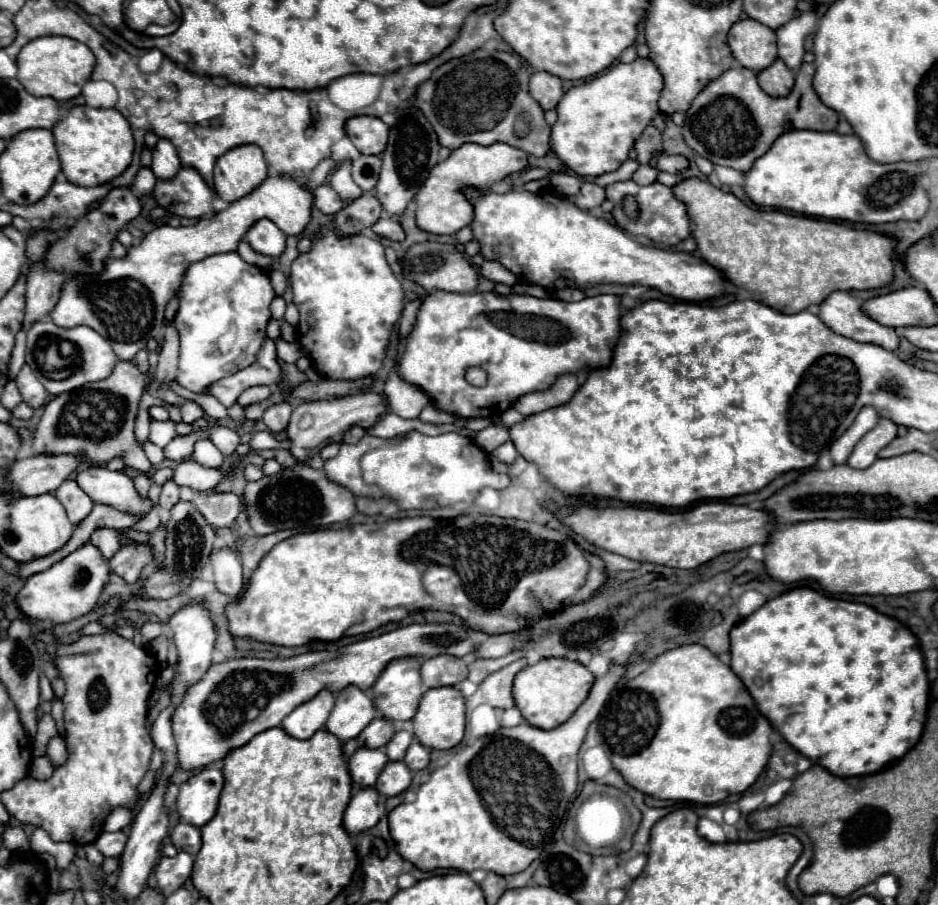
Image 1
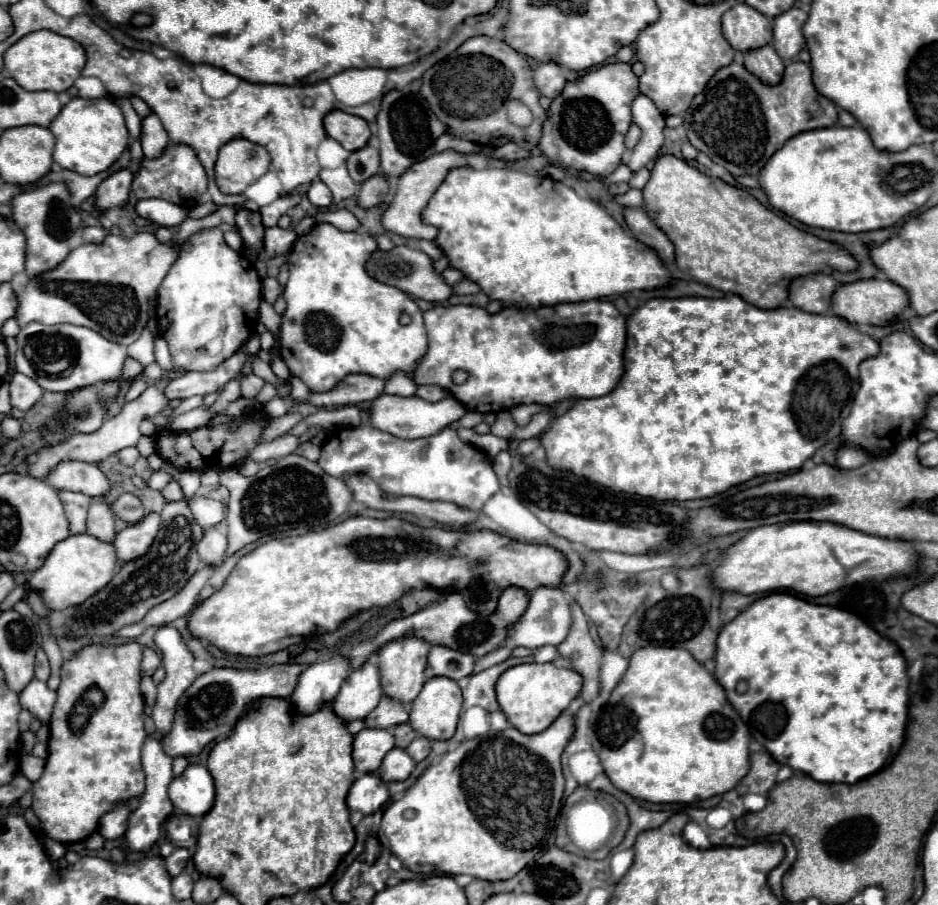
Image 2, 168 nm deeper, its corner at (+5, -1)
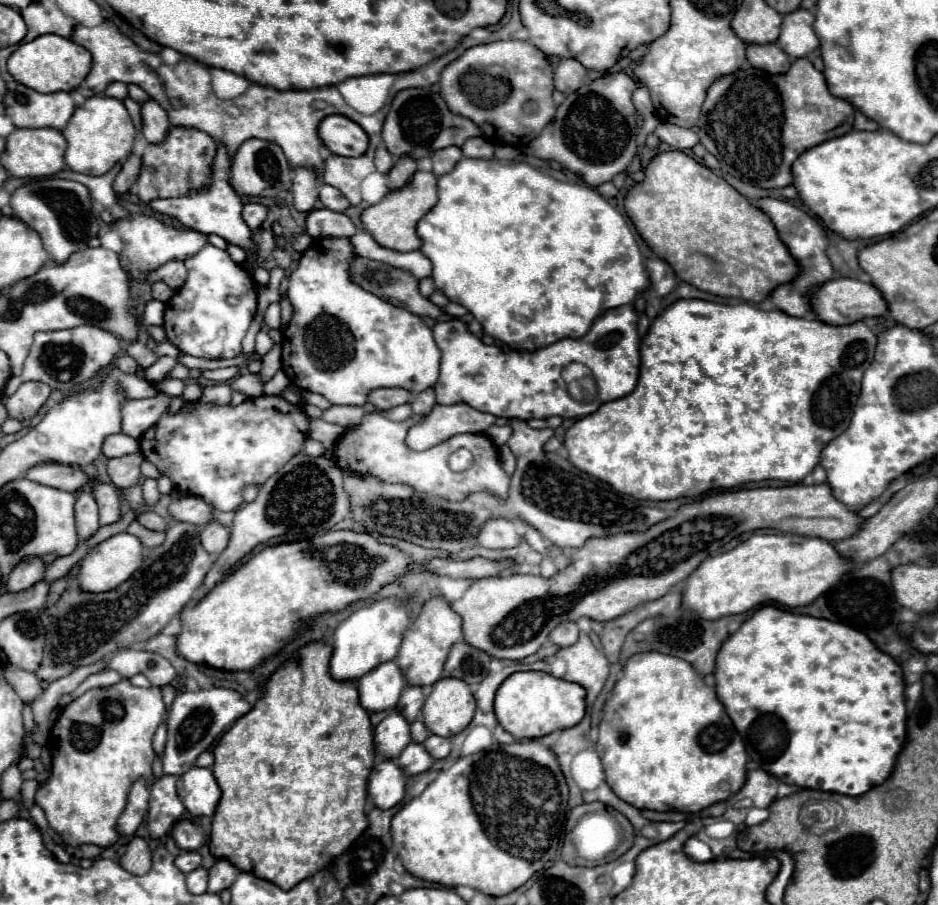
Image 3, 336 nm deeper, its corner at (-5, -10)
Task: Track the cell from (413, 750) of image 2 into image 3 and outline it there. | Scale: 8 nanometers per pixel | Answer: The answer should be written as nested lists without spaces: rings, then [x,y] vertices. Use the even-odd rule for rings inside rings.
[[[429,735],[423,745],[433,759],[445,759],[451,751],[451,741],[445,737],[437,737],[437,735]]]

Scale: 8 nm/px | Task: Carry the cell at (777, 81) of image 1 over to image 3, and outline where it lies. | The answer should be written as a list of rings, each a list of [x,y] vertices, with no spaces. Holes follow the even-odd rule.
[[[775,43],[747,45],[747,59],[755,69],[771,73],[771,75],[783,75],[791,67],[789,57]]]

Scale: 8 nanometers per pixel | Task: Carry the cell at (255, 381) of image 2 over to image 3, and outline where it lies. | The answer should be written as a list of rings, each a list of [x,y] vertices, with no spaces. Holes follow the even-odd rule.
[[[279,369],[277,375],[269,383],[263,385],[263,395],[279,395],[287,385],[289,385],[289,379],[287,379],[285,371]]]

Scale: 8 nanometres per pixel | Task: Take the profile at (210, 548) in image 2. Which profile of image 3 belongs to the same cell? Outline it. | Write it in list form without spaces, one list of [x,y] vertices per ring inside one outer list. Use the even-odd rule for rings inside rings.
[[[211,521],[201,531],[201,545],[211,555],[221,555],[227,549],[229,539],[231,539],[231,531],[223,527],[219,521]]]

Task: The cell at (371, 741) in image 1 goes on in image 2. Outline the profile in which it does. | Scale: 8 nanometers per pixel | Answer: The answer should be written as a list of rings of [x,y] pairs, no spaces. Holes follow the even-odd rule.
[[[383,696],[377,708],[365,718],[365,726],[397,726],[409,720],[409,710],[403,702]]]

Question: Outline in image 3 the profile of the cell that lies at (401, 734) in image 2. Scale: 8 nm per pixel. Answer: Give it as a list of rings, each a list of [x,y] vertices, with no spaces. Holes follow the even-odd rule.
[[[413,721],[411,723],[411,739],[415,743],[423,743],[427,737],[429,737],[429,731],[425,729],[425,725],[421,721]]]

